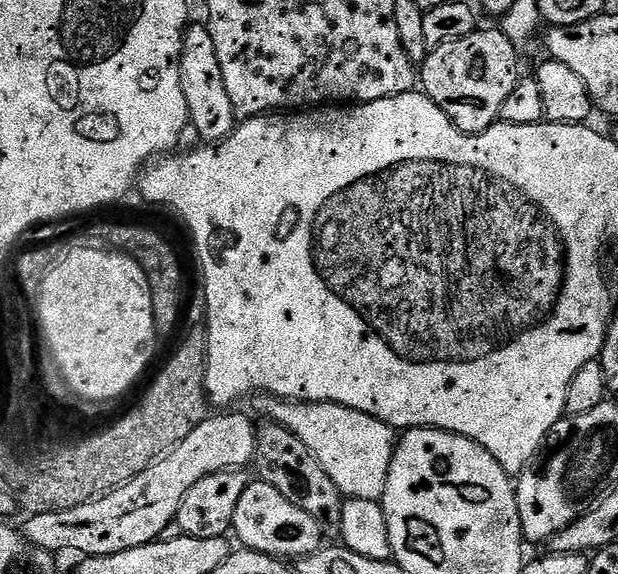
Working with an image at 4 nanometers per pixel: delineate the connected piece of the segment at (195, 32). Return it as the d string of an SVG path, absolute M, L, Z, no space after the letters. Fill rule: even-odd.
M191 22L186 28L182 40L182 56L178 58L180 69L180 85L184 89L184 101L188 101L191 128L198 130L202 141L221 141L229 137L236 126L236 116L232 109L232 101L228 98L228 89L224 89L224 73L220 73L220 57L216 57L216 45L212 45L212 33L205 22Z

